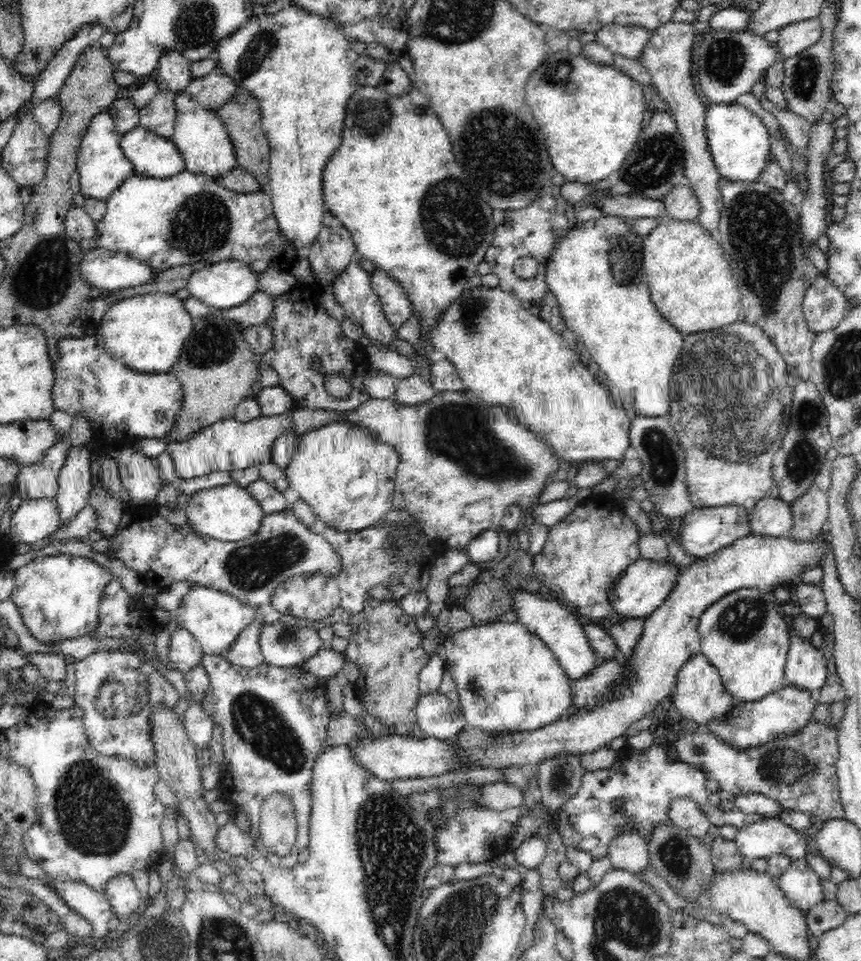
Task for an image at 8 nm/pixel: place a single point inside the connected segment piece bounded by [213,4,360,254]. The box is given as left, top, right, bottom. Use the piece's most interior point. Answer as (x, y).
(298, 65)

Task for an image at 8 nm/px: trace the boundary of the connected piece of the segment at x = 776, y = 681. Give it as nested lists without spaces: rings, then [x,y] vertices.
[[[772,594],[724,595],[699,618],[700,652],[715,666],[722,684],[737,705],[752,702],[784,688],[785,664],[790,648],[787,622],[776,608]]]

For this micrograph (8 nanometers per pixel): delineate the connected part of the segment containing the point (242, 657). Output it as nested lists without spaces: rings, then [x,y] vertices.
[[[256,620],[251,622],[246,629],[240,632],[239,638],[236,638],[236,642],[228,648],[227,653],[220,655],[220,657],[240,666],[260,666],[261,663],[264,663],[259,643],[263,625]]]

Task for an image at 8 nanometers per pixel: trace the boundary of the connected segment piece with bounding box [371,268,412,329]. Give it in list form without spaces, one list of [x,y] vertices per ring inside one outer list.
[[[378,268],[371,274],[371,284],[372,290],[380,298],[384,318],[388,319],[391,328],[400,329],[412,317],[412,302],[408,294],[384,270]]]

